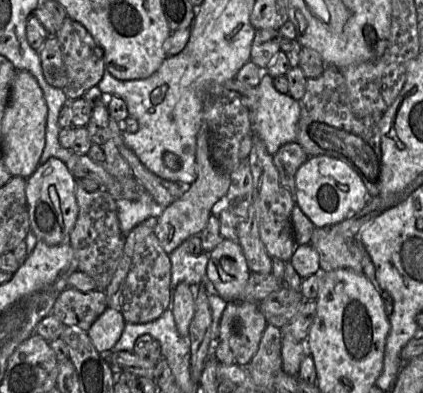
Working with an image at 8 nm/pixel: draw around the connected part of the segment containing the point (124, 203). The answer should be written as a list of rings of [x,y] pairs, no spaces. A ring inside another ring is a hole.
[[[144,196],[139,201],[116,200],[119,225],[123,235],[150,217],[159,218],[165,208],[158,205],[150,196]]]

